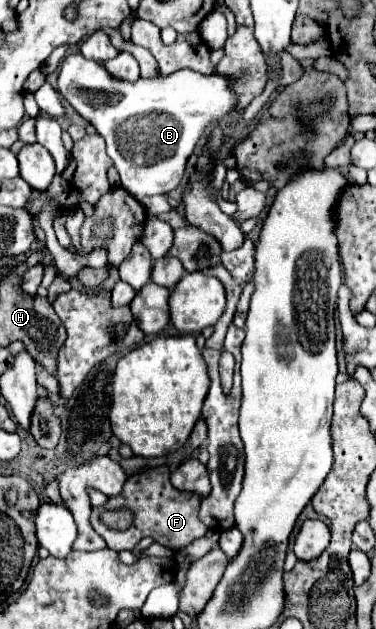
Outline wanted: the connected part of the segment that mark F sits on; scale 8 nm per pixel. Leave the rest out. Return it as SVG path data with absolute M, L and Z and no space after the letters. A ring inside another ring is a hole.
M160 466L160 468L150 468L146 470L144 474L138 474L138 476L130 476L124 484L124 490L110 498L106 502L106 510L120 510L120 508L126 508L132 512L132 524L130 528L126 530L112 530L108 528L102 520L100 520L100 514L102 514L102 508L92 508L92 526L94 530L106 540L108 548L116 550L116 552L122 552L122 550L134 550L136 544L150 536L154 538L154 541L162 546L169 548L173 551L185 548L196 538L202 538L208 528L200 522L198 518L198 508L200 508L200 502L202 498L194 492L180 492L176 490L172 484L170 484L170 472L166 466Z

